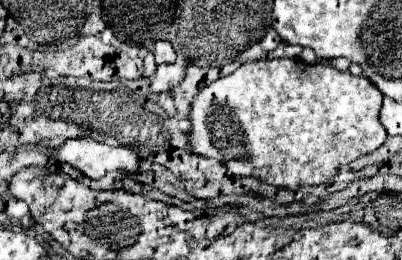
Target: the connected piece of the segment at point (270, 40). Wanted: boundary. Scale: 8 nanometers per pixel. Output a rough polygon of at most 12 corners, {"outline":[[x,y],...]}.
{"outline":[[274,30],[260,40],[264,52],[272,52],[280,38]]}

